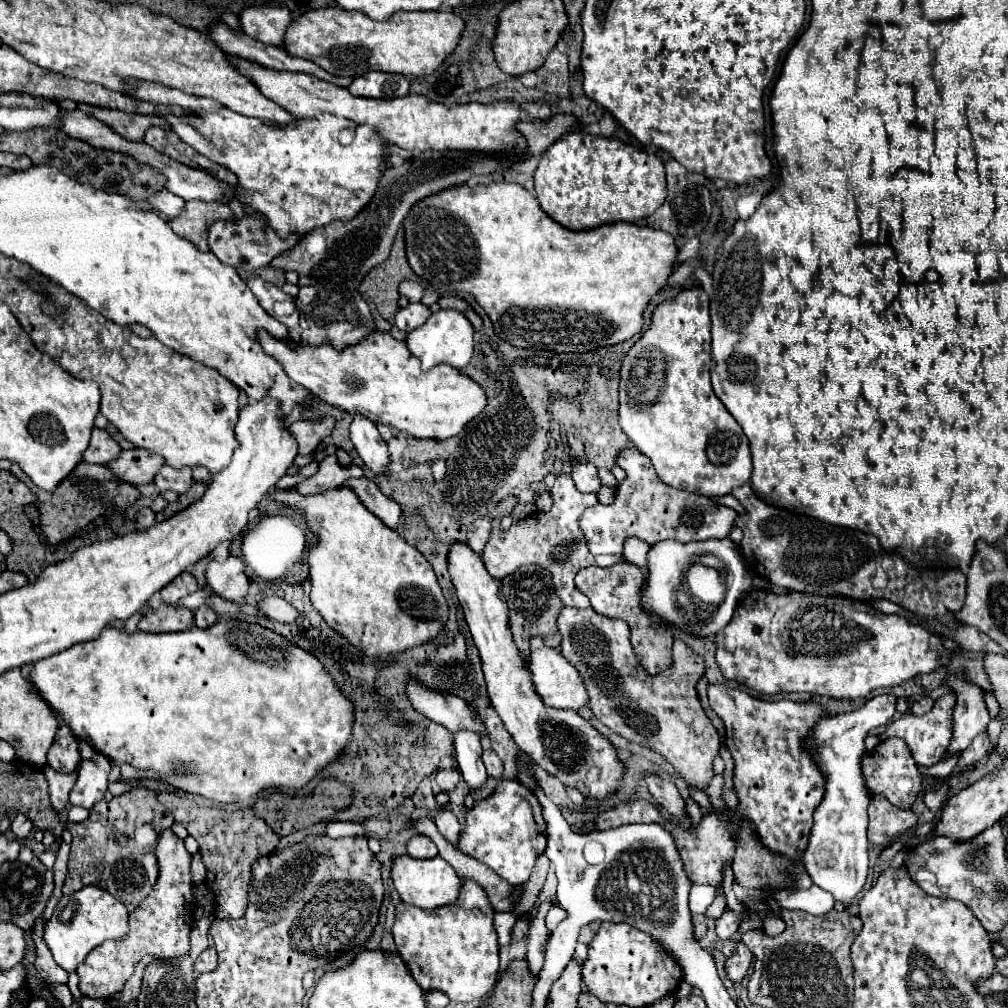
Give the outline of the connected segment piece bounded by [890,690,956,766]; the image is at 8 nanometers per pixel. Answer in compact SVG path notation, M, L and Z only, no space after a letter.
M950 690L948 694L944 694L942 698L938 698L934 702L934 708L924 714L924 716L914 716L914 714L902 714L900 718L890 722L890 734L902 738L910 750L912 750L912 758L916 760L916 764L920 766L934 766L936 762L942 760L942 754L948 748L948 742L952 738L952 708L956 702L956 692Z

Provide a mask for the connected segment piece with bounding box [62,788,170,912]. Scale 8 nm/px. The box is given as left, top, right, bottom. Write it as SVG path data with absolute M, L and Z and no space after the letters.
M134 788L116 800L116 814L112 820L104 818L104 822L92 822L84 820L80 824L70 824L72 838L72 850L68 860L68 876L64 882L64 894L74 894L82 886L96 884L104 890L108 890L114 898L122 900L126 908L132 912L152 890L156 878L158 878L158 864L154 850L144 850L134 844L134 828L140 824L152 824L156 830L168 828L170 818L166 816L166 808L158 802L156 792L148 788Z

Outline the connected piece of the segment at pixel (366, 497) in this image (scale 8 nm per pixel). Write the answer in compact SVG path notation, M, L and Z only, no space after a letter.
M352 478L352 480L344 482L344 484L340 484L340 488L352 488L352 490L358 494L360 502L362 502L374 516L378 516L388 528L396 528L396 524L398 524L398 520L400 520L400 516L402 516L400 506L398 506L394 500L390 500L388 496L384 496L384 494L378 490L376 482L372 482L372 480L368 480L368 478Z

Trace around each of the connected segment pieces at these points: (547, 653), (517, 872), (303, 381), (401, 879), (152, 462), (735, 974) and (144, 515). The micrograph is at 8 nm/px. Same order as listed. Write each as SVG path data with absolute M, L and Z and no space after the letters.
M532 638L530 646L532 646L532 654L530 654L528 668L532 672L536 692L542 696L544 704L548 704L552 708L568 708L574 712L578 712L582 706L588 706L588 690L586 690L584 680L580 678L578 670L572 664L568 664L558 650L544 646L544 642L540 638Z
M500 780L490 798L474 804L474 808L468 810L466 830L460 834L458 848L515 885L530 878L536 858L546 848L544 832L546 822L534 792L522 786L518 780Z
M264 330L258 332L258 340L264 352L284 366L288 378L318 398L350 414L360 412L376 424L398 428L414 438L442 440L456 436L486 406L486 392L478 382L472 382L464 372L446 364L424 372L406 342L390 334L374 332L370 338L344 352L336 352L332 346L308 346L304 342L296 342L296 346L290 348Z
M408 854L398 856L392 866L392 880L404 902L418 908L428 908L428 910L456 902L462 886L462 880L458 878L458 874L440 856L428 858L428 860L416 860L416 858L410 858Z
M132 448L132 450L122 450L116 462L108 462L108 470L112 470L116 478L138 486L152 482L162 464L164 458L160 458L158 454L152 454L144 448Z
M740 942L738 948L734 950L734 954L726 960L726 974L732 982L742 982L742 978L746 976L748 968L752 962L752 952Z
M142 508L140 512L138 512L138 516L136 516L136 528L138 530L146 530L146 528L150 528L154 524L154 512L150 510L150 508Z

